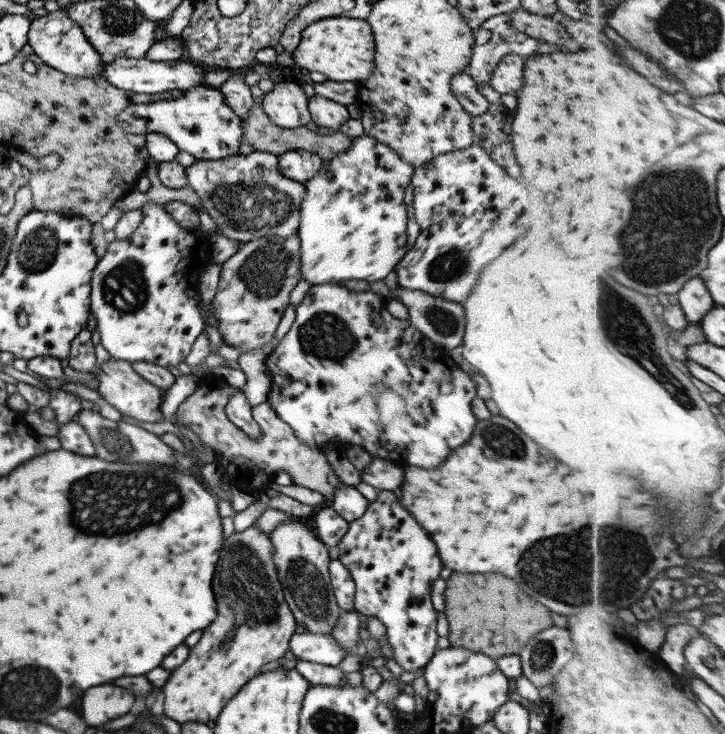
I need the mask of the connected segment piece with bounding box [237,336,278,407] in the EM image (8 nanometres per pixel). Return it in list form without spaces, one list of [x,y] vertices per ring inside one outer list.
[[[273,336],[267,340],[263,350],[251,350],[239,354],[237,364],[245,375],[245,384],[240,388],[243,397],[247,398],[251,407],[265,402],[271,388],[271,377],[264,365],[264,358],[271,352],[278,340]]]

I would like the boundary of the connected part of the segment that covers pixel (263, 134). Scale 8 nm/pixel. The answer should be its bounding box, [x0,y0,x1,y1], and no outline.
[239,103,353,161]

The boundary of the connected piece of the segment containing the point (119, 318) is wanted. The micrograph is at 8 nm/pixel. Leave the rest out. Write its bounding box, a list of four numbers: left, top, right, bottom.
[89,202,206,367]

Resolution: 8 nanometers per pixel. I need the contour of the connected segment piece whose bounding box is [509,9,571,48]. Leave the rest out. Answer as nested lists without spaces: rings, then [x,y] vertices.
[[[523,9],[509,12],[511,25],[519,32],[534,38],[539,43],[556,44],[559,48],[567,46],[571,40],[567,31],[558,22],[552,21],[550,17],[529,14]]]

